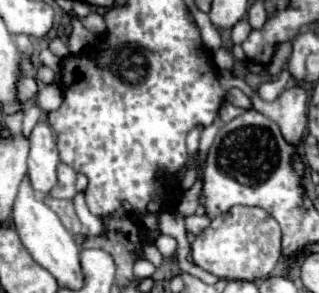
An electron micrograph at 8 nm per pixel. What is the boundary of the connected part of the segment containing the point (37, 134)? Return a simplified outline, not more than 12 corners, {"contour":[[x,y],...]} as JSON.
{"contour":[[48,122],[30,132],[28,176],[36,192],[56,184],[58,148]]}

